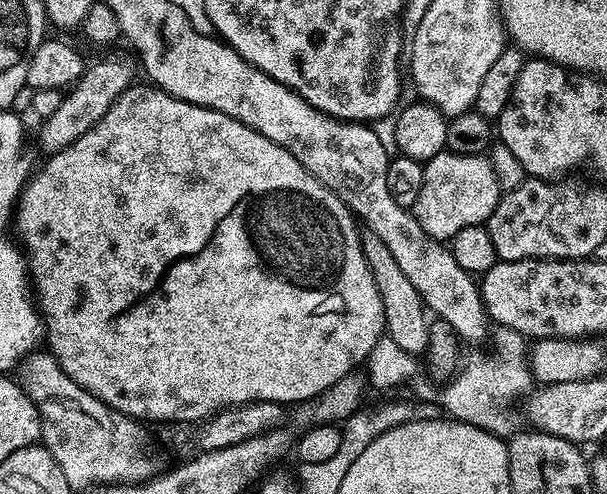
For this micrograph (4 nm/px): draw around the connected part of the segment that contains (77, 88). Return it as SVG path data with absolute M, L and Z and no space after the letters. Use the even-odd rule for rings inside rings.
M126 53L99 58L92 66L90 63L75 85L63 94L57 112L53 112L53 116L42 119L40 126L43 127L39 130L39 142L47 149L48 155L69 148L69 144L73 144L73 140L85 136L85 132L89 132L89 128L93 128L93 124L97 124L97 120L101 120L101 116L105 116L105 112L109 112L109 108L113 108L113 104L117 104L121 95L130 86L136 85L137 58L134 53Z

